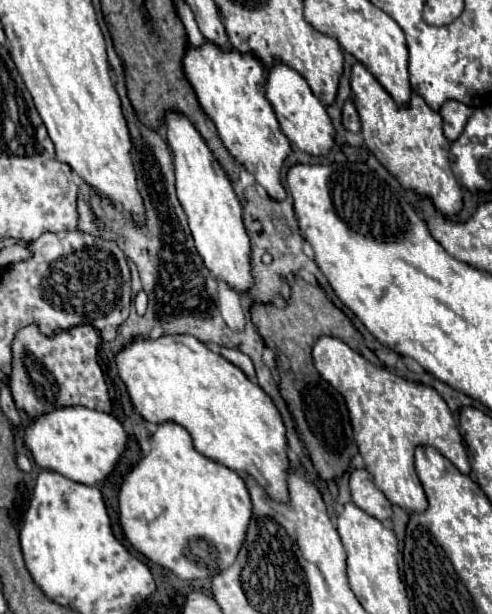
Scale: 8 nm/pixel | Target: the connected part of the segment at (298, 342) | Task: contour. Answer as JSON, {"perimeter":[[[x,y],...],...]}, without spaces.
{"perimeter":[[[294,277],[294,283],[290,285],[290,299],[286,301],[286,305],[282,307],[282,309],[278,309],[274,303],[252,303],[252,307],[250,307],[250,315],[252,315],[252,323],[256,325],[256,329],[258,329],[258,333],[262,335],[262,339],[264,339],[264,343],[276,353],[276,369],[278,369],[278,375],[280,375],[280,393],[282,393],[282,397],[286,399],[286,403],[288,403],[288,407],[290,407],[290,413],[292,413],[292,417],[294,417],[294,421],[296,421],[296,427],[300,427],[300,431],[302,431],[302,435],[304,435],[304,445],[306,445],[306,449],[308,449],[308,453],[310,453],[310,459],[312,459],[312,463],[314,463],[314,467],[316,467],[316,471],[318,471],[318,475],[324,479],[324,481],[330,481],[330,479],[334,479],[334,477],[338,477],[338,475],[342,475],[346,469],[348,469],[348,465],[350,465],[350,459],[358,453],[358,447],[356,447],[356,443],[354,443],[354,439],[352,439],[352,427],[350,427],[350,421],[348,421],[348,411],[346,411],[346,421],[344,421],[344,399],[342,399],[342,395],[334,389],[334,387],[330,387],[326,381],[322,381],[320,377],[318,377],[318,373],[316,373],[316,369],[312,367],[312,357],[310,357],[310,349],[312,349],[312,345],[314,345],[314,341],[316,341],[316,337],[320,337],[320,335],[332,335],[332,337],[338,337],[338,339],[342,339],[346,345],[350,345],[354,351],[358,351],[360,355],[364,355],[366,359],[372,359],[372,363],[378,363],[378,365],[382,365],[380,361],[378,361],[378,357],[364,345],[364,341],[362,341],[362,335],[352,327],[352,323],[350,323],[350,319],[340,311],[340,309],[336,309],[334,305],[332,305],[332,301],[326,297],[326,293],[318,287],[318,285],[310,285],[310,283],[306,283],[302,277]]]}

